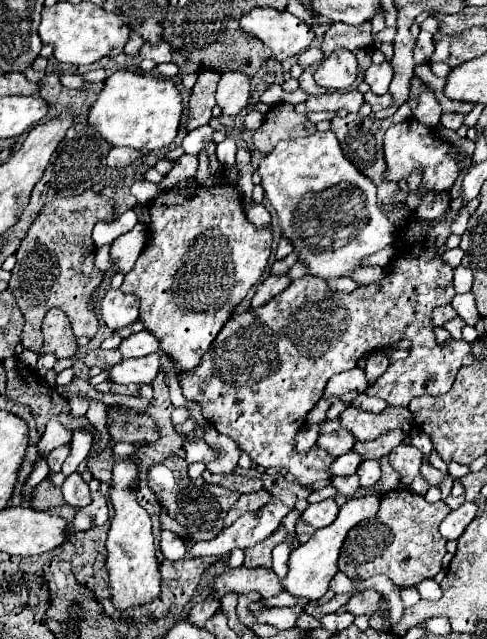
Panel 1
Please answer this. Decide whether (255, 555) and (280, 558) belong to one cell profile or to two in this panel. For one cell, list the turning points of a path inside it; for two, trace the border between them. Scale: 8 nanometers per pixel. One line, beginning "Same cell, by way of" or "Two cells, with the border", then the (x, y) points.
Two cells, with the border (271, 569), (273, 564), (272, 550), (274, 550), (276, 546), (283, 545), (283, 543), (290, 541)

